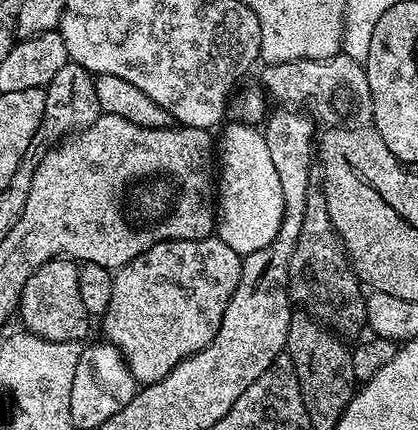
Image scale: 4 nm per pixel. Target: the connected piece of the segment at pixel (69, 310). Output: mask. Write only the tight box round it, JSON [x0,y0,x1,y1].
[17,257,93,343]

